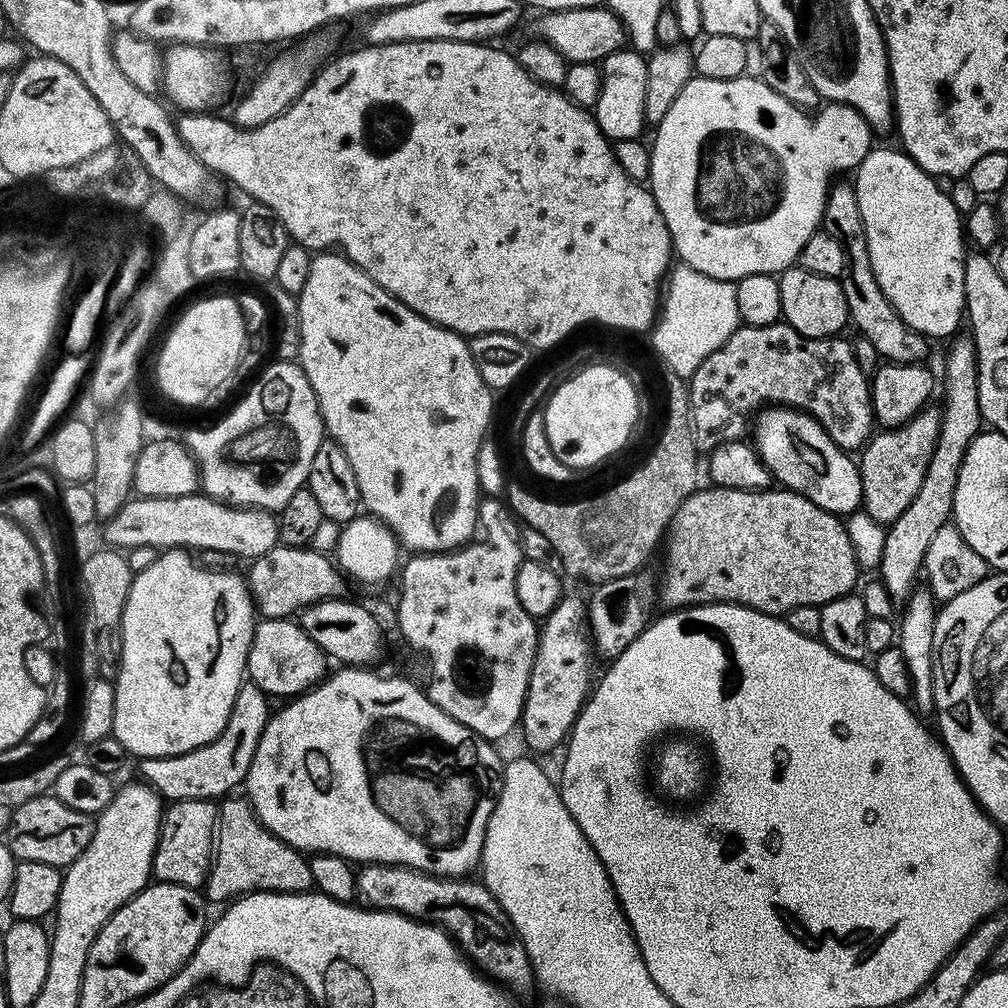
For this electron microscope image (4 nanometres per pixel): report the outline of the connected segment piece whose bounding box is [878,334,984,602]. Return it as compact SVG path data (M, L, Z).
M960 334L951 341L948 353L944 356L944 380L942 376L942 392L944 388L944 404L940 414L940 429L938 442L934 450L934 458L930 458L930 466L926 466L926 478L922 478L922 487L918 494L914 494L914 502L906 506L902 514L890 525L887 525L886 546L882 546L882 562L878 569L878 576L884 583L884 589L890 594L893 602L907 601L908 597L916 591L918 581L922 576L926 550L930 550L930 541L938 529L946 526L952 520L952 507L954 506L954 490L958 486L958 470L962 470L962 458L966 458L966 450L970 442L980 435L984 419L978 406L978 366L976 365L976 342L971 335Z

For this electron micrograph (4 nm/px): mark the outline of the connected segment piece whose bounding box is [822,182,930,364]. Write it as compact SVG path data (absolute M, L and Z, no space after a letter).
M833 183L828 189L828 197L824 203L823 231L834 234L842 246L842 254L846 254L844 269L839 282L842 294L848 299L848 319L851 327L870 340L870 345L880 358L894 364L918 364L927 361L929 337L915 332L890 306L886 294L882 294L882 286L878 286L878 278L874 278L874 270L870 266L868 243L862 222L862 210L858 210L858 194L855 183Z

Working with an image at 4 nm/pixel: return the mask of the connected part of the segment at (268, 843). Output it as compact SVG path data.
M225 799L218 808L214 859L206 881L207 899L228 902L250 892L313 891L309 857L275 836L256 817L256 812L247 799L232 799Z

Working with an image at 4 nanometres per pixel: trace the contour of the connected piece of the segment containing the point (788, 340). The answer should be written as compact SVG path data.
M777 322L770 326L744 324L736 328L687 381L688 404L692 407L692 436L701 453L712 452L731 440L744 440L750 425L762 406L787 406L798 408L813 416L830 434L830 438L852 454L863 449L874 435L872 414L872 389L870 380L862 372L851 343L844 338L806 338L789 324Z

